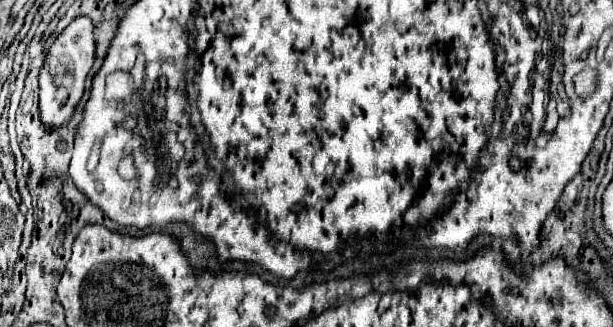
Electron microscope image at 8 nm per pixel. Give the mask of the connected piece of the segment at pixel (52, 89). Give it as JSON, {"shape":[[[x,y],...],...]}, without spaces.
{"shape":[[[78,17],[74,19],[52,43],[50,51],[46,53],[44,59],[44,67],[40,69],[38,75],[38,97],[40,97],[40,121],[46,127],[62,127],[64,123],[70,121],[70,117],[74,115],[74,109],[78,105],[78,101],[84,95],[84,85],[86,85],[86,77],[92,69],[94,63],[94,35],[92,35],[92,21],[88,17]]]}

